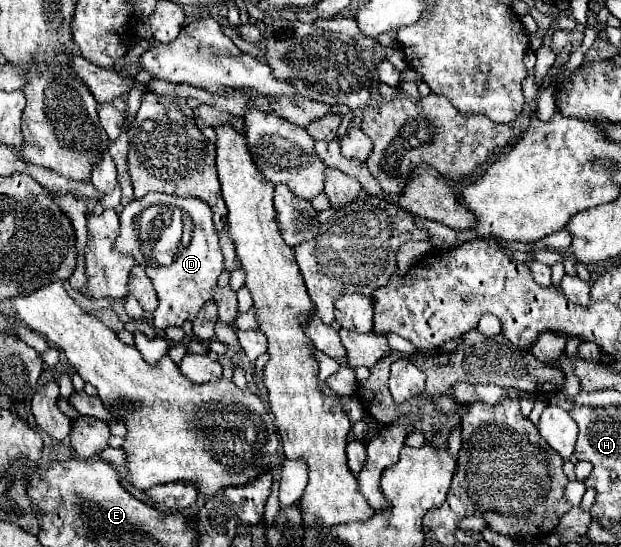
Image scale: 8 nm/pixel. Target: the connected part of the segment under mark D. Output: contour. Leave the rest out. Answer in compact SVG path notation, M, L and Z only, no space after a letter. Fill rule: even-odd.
M161 192L145 194L139 200L129 202L119 214L121 232L115 248L125 254L133 254L137 264L145 268L157 290L159 306L153 312L153 324L159 330L167 326L181 326L185 320L195 320L203 302L211 300L211 288L223 272L223 254L219 248L219 236L213 226L213 212L201 198L171 196ZM173 206L183 212L185 220L191 220L187 242L169 242L165 232L165 208Z

